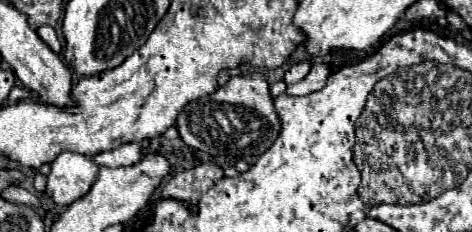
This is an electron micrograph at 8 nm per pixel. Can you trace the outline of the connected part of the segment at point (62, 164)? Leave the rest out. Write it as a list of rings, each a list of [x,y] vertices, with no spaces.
[[[62,152],[52,162],[46,194],[56,206],[70,206],[72,202],[88,194],[96,176],[98,166],[90,158],[74,152]]]

